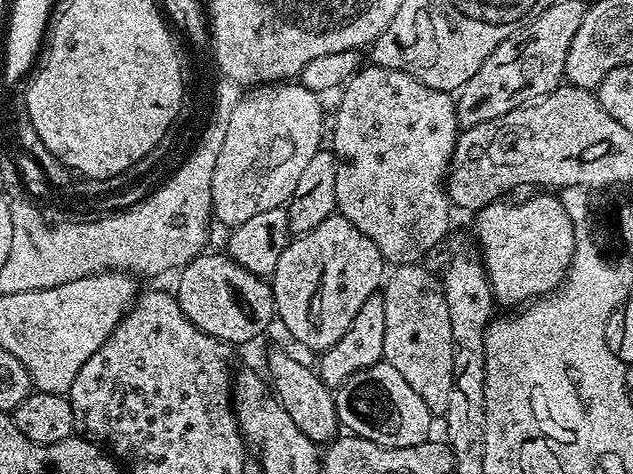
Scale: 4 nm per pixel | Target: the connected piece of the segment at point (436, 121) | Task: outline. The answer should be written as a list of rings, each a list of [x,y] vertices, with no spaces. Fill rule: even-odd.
[[[375,66],[361,67],[343,85],[340,94],[336,121],[330,124],[330,148],[336,153],[338,166],[334,190],[339,215],[354,222],[378,246],[389,265],[421,263],[427,252],[434,251],[443,242],[454,213],[446,181],[458,135],[455,99],[449,93],[418,82],[410,74]]]

